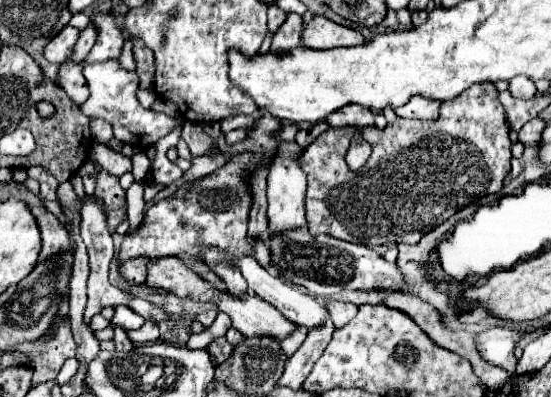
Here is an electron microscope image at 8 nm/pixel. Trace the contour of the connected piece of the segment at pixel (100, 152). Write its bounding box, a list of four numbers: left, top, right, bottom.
[89,142,133,176]

